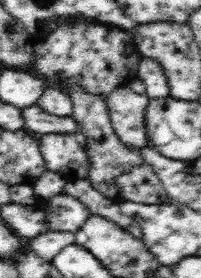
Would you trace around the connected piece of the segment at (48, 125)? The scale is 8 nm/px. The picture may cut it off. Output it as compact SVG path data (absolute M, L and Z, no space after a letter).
M36 105L20 108L22 118L24 118L24 130L28 132L41 133L74 133L78 135L78 124L72 116L58 117L50 115Z

